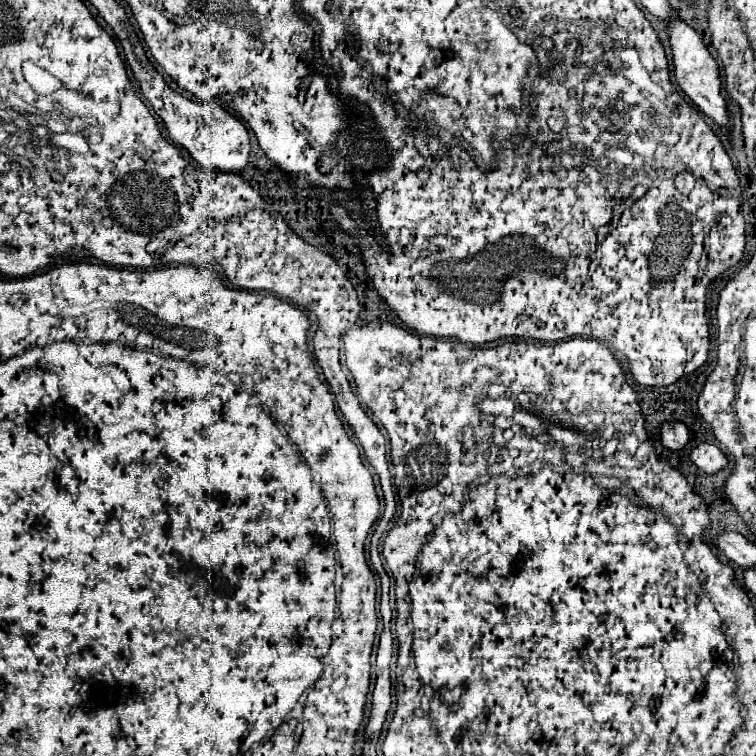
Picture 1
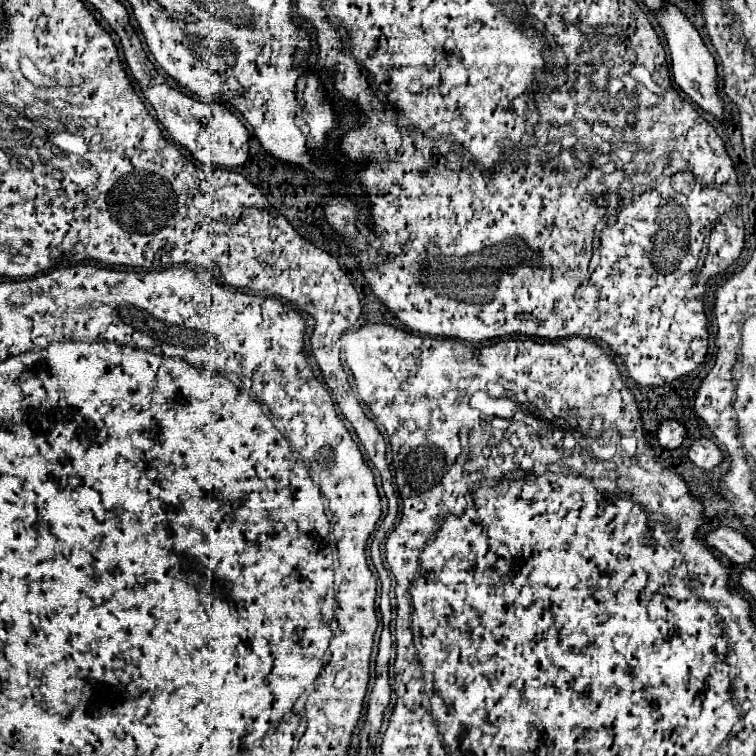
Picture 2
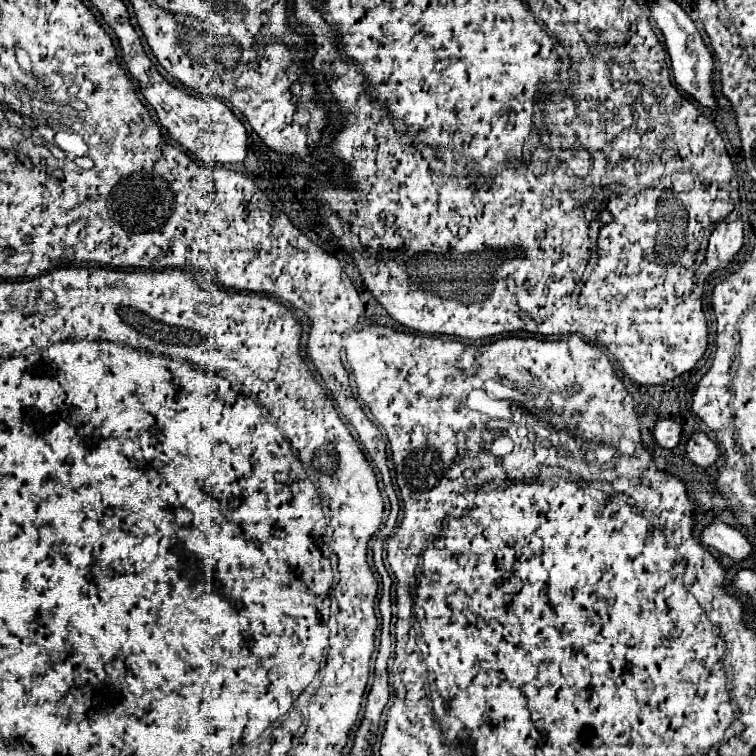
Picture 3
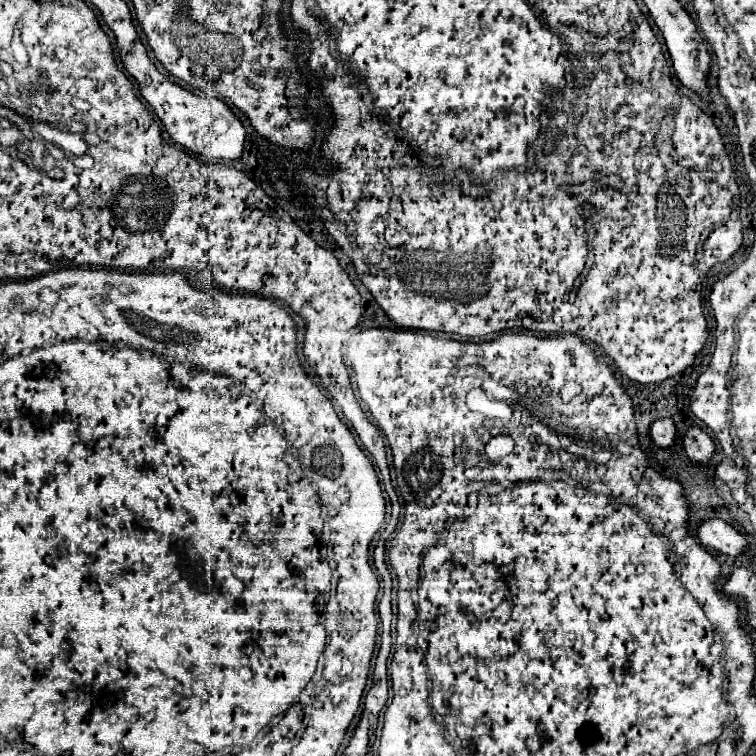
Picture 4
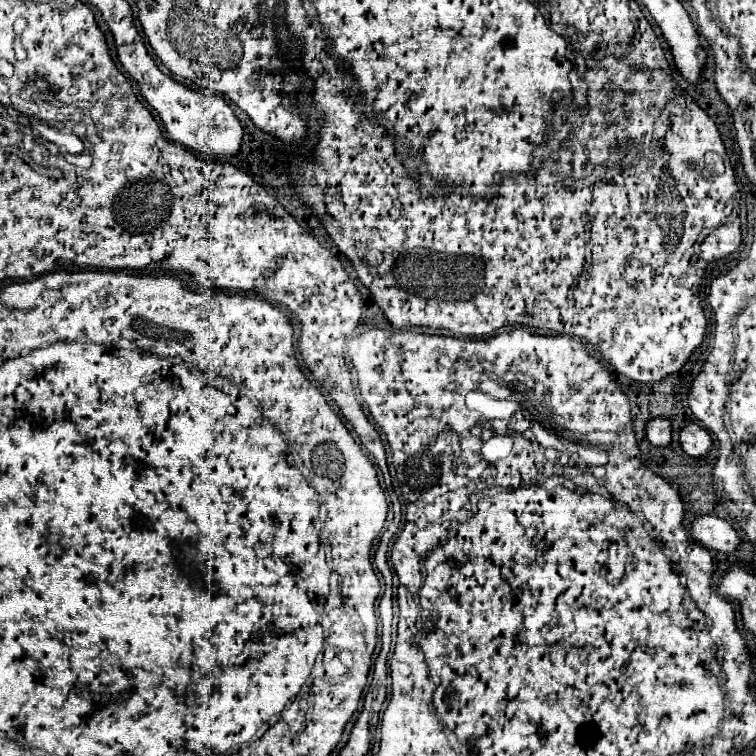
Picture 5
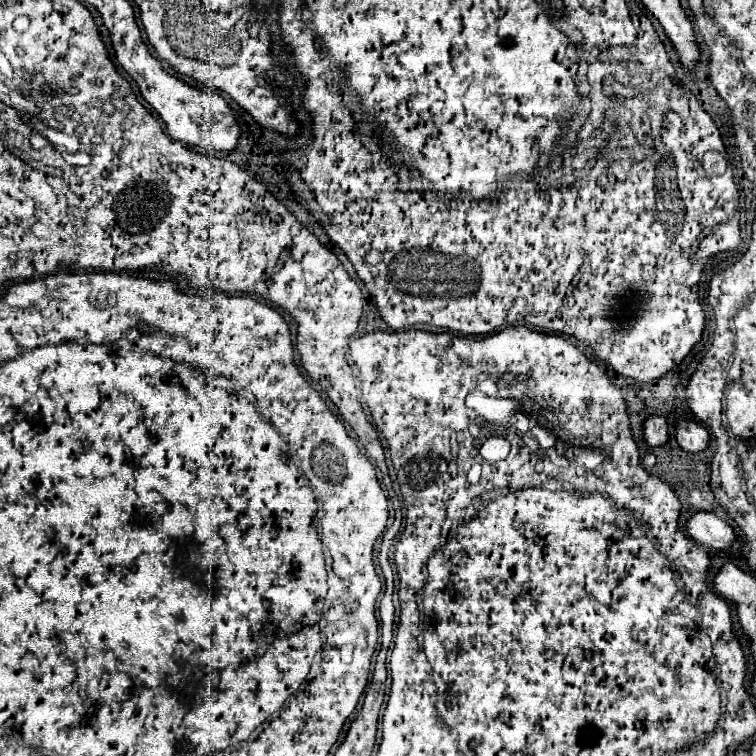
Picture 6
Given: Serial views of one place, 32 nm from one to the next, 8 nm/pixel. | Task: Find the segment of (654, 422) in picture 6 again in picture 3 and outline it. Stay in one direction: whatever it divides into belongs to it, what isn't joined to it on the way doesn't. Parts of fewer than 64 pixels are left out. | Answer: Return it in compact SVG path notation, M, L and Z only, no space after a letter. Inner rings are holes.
M672 418L660 420L654 426L654 438L662 448L676 448L680 444L680 434L682 434L682 426Z

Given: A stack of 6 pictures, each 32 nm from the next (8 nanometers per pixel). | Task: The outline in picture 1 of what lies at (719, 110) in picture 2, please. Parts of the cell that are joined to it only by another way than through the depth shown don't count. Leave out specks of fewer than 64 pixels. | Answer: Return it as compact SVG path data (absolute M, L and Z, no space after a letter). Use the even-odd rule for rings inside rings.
M676 14L670 22L666 22L670 28L670 42L672 42L672 54L674 54L674 66L676 66L676 80L682 88L682 92L706 114L710 116L720 128L730 130L730 118L728 118L728 104L720 92L720 72L716 60L710 56L708 48L702 44L698 32L690 28L686 22L682 22Z

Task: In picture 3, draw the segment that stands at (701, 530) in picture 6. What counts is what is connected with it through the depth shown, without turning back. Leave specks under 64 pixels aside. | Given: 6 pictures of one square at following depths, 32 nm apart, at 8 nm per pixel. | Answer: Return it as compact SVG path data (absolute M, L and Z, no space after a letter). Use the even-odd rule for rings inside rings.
M716 520L708 528L704 528L702 544L730 556L734 562L742 562L752 554L750 542L736 528L728 526L720 520Z

